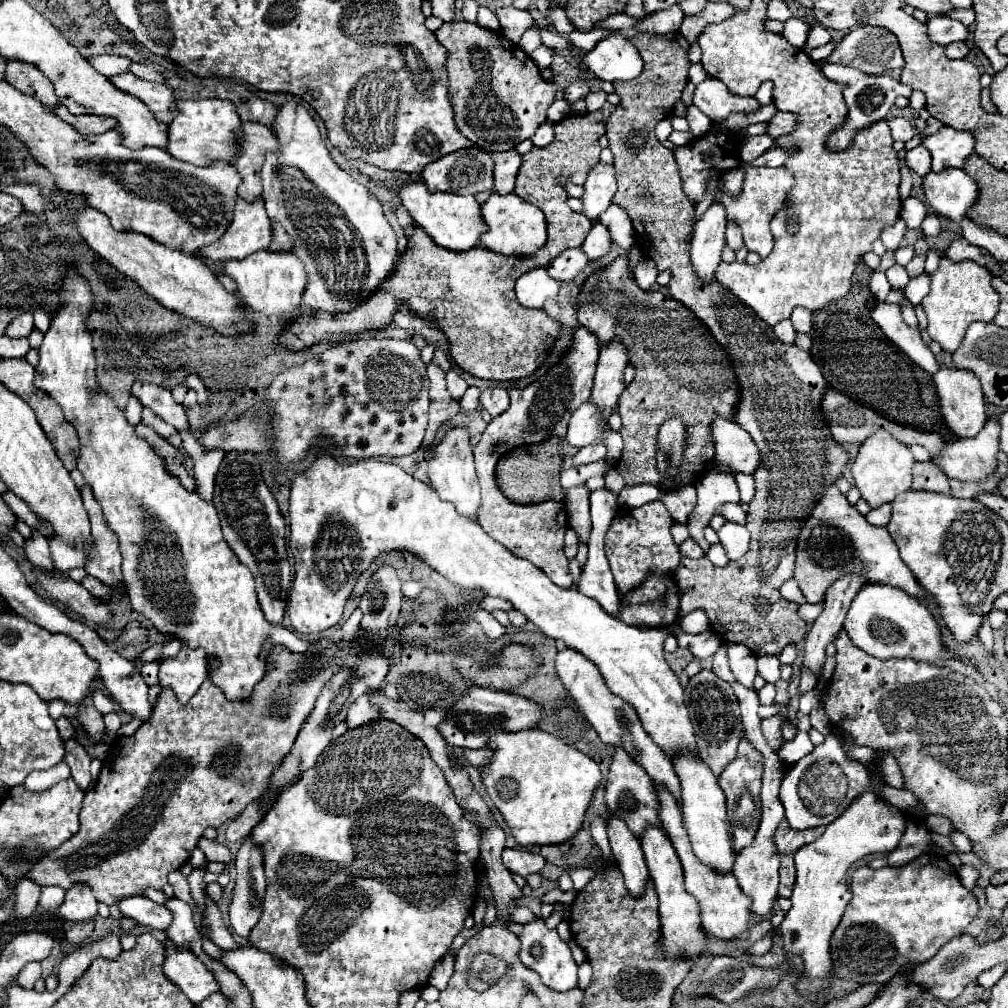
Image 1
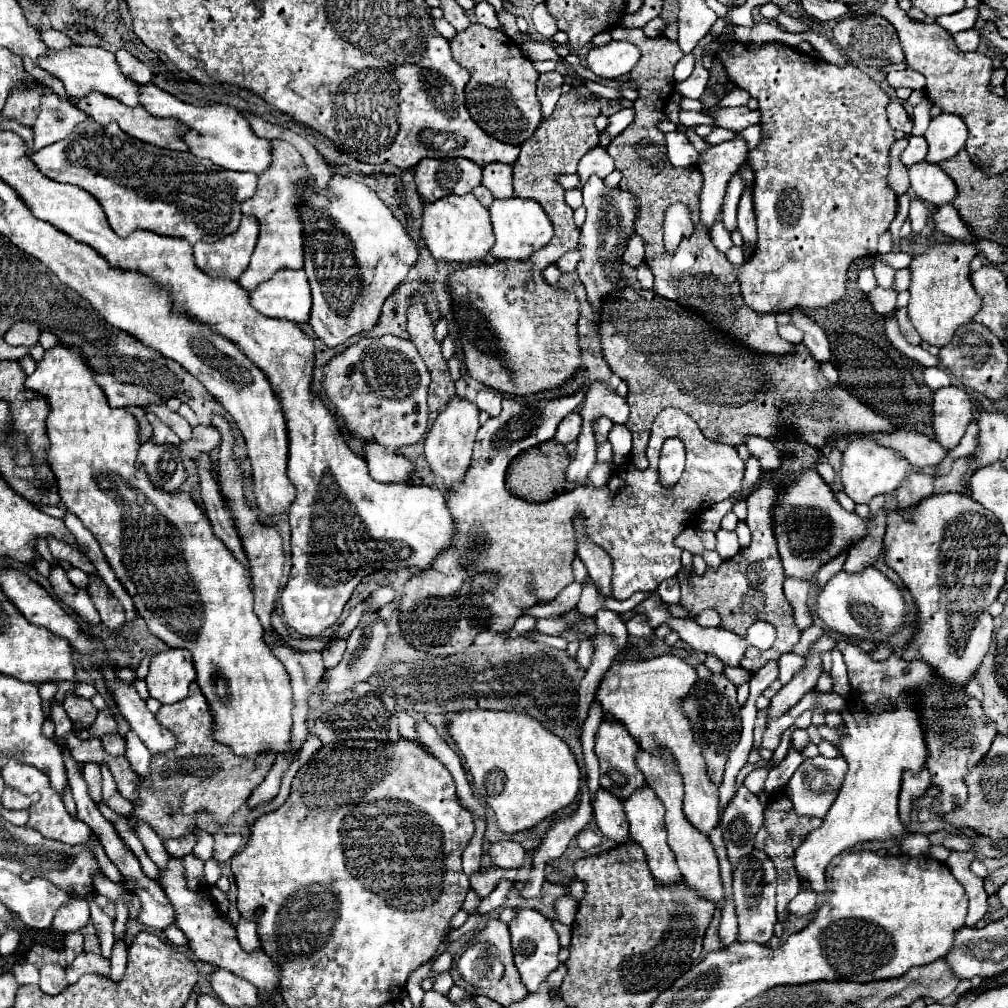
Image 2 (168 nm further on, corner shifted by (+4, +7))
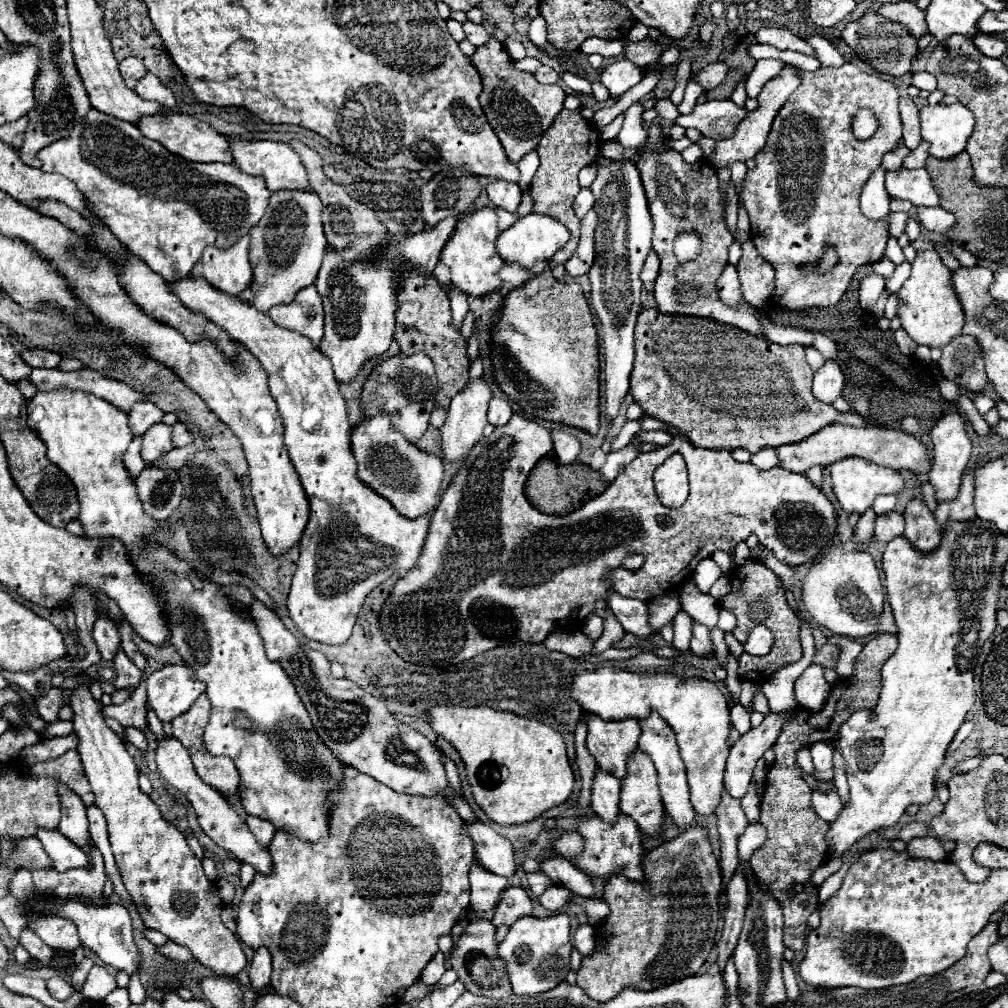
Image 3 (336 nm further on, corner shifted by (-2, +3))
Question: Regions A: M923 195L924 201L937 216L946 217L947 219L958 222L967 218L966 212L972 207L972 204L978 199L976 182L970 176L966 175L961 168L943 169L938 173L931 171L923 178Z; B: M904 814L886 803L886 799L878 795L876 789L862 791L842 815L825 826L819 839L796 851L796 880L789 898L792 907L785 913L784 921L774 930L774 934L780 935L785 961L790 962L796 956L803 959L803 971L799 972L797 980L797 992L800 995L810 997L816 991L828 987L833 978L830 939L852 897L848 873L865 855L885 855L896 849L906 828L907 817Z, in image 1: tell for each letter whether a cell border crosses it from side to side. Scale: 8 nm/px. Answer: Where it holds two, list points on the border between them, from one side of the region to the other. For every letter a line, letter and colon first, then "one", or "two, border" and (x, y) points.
A: one
B: one

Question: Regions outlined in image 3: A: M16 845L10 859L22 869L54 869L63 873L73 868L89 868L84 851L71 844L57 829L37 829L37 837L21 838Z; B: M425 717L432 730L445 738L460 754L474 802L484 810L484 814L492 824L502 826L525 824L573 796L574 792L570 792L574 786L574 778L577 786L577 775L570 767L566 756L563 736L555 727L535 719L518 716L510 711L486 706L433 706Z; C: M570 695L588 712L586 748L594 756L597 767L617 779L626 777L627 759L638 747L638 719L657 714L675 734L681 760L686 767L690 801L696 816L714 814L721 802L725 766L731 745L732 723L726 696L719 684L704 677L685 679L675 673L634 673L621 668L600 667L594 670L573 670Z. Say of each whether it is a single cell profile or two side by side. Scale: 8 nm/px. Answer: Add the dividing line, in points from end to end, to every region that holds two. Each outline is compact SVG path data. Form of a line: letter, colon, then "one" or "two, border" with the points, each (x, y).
A: two, border (37, 836), (50, 860), (52, 868)
B: one
C: two, border (589, 715), (595, 714), (604, 719), (637, 719)

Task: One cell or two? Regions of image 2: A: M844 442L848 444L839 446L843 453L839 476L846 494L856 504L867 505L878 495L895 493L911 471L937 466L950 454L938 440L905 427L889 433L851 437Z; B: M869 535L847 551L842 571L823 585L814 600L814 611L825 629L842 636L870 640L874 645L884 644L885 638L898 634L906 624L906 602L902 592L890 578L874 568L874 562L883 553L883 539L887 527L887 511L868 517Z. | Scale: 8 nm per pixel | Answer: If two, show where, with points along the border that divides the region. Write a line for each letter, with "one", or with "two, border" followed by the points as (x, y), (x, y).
A: two, border (871, 436), (883, 446), (890, 447), (904, 456), (914, 469)
B: two, border (872, 567), (866, 567), (862, 571), (855, 573), (842, 571)

